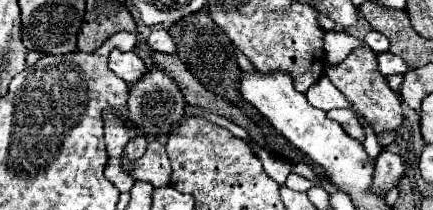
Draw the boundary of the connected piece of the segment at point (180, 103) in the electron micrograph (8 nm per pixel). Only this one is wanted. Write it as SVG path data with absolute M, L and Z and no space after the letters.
M141 41L141 43L135 45L135 53L143 59L143 63L147 67L147 73L143 75L143 79L139 79L137 83L129 85L127 119L135 127L141 127L141 131L145 135L151 135L151 137L167 135L169 133L169 127L173 123L177 123L185 115L185 99L183 99L183 93L177 87L177 83L161 67L157 67L157 63L153 63L153 57L151 57L153 51L151 51L151 47L145 41Z

